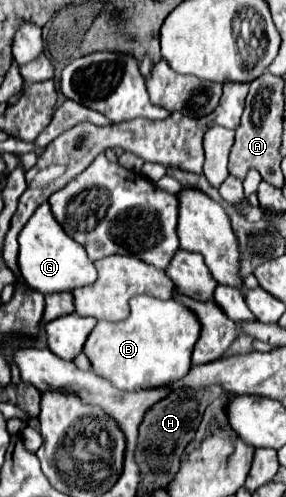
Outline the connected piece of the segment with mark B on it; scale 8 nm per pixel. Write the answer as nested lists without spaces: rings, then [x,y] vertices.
[[[137,295],[131,299],[131,315],[115,323],[99,321],[83,351],[97,375],[107,377],[121,391],[133,391],[143,385],[157,387],[185,377],[191,369],[191,353],[199,335],[201,323],[183,303]]]

